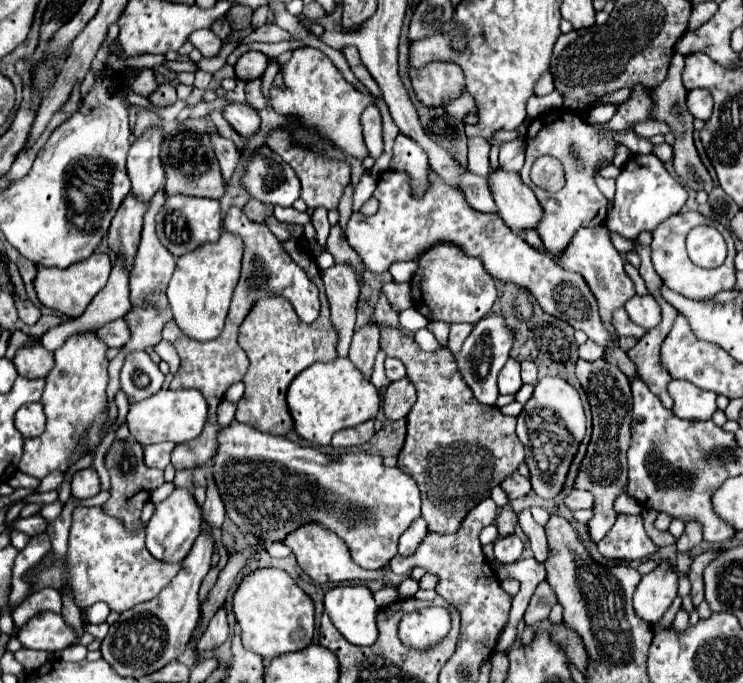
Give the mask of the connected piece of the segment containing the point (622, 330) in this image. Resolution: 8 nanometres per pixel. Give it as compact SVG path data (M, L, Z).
M620 308L620 310L616 310L616 312L614 312L612 324L614 324L614 328L616 328L616 332L618 332L620 336L632 336L632 338L640 340L640 338L646 334L646 330L644 330L644 328L636 326L634 322L630 322L630 318L628 318L628 314L626 314L626 310L624 310L624 308Z

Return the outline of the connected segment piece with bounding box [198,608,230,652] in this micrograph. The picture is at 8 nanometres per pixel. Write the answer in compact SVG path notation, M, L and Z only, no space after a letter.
M220 608L220 610L214 614L214 618L210 620L204 636L200 638L198 650L200 650L200 652L206 652L206 650L216 650L216 648L220 648L220 646L224 644L224 640L228 638L228 634L230 634L230 632L228 632L228 622L226 622L226 612L224 612L224 608Z

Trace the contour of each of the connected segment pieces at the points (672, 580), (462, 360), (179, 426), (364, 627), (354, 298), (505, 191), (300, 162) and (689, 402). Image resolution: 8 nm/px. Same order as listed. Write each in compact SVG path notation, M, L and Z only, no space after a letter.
M660 560L652 572L642 576L634 592L636 614L650 624L656 624L676 598L676 588L678 574L674 572L670 560Z
M492 314L482 318L472 334L464 340L462 348L458 354L454 354L458 372L462 376L462 380L468 384L468 388L472 390L472 394L476 396L476 400L484 406L494 406L496 398L498 398L498 388L496 388L496 376L502 370L502 366L508 360L508 352L512 348L512 334L508 330L508 326L504 324L502 314Z
M194 388L192 390L160 390L158 394L142 402L130 404L126 424L130 428L130 434L144 446L166 442L166 440L174 444L182 444L186 440L194 440L196 436L200 436L208 416L206 412L208 412L206 400Z
M334 586L324 596L324 610L340 634L356 644L368 646L376 642L376 614L378 606L372 592L364 586Z
M334 264L322 272L326 296L330 302L330 320L338 332L338 356L348 356L350 340L354 334L356 304L360 296L358 276L350 264Z
M500 166L492 168L488 174L488 186L492 188L498 214L508 228L516 232L536 228L542 218L542 208L534 192L520 180L518 172L508 172Z
M278 130L274 132L274 136L270 136L270 144L282 144L282 160L288 162L296 176L302 182L302 200L308 204L308 208L326 208L326 210L334 210L338 198L342 196L340 192L344 192L344 188L350 184L350 164L346 162L338 162L338 160L326 160L324 156L316 156L308 150L296 148L290 144L288 134Z
M672 379L668 384L668 394L674 400L672 412L688 420L708 420L716 410L718 394L702 390L686 380Z

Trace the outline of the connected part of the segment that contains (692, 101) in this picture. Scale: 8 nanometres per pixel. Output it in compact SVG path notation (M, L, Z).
M690 90L688 92L688 112L692 112L694 118L708 120L712 114L712 96L708 90Z

